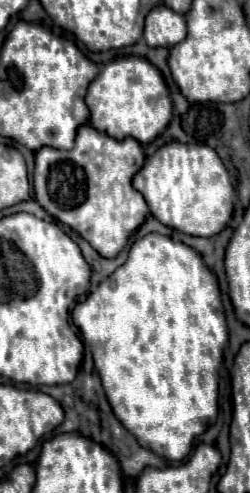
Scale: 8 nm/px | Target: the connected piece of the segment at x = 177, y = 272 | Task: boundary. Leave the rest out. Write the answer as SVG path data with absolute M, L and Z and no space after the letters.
M160 233L136 239L126 263L104 279L86 301L74 307L72 321L92 351L106 399L118 421L142 447L164 459L182 461L190 453L194 437L202 435L218 417L216 371L223 361L224 345L228 343L218 281L202 263L202 257L192 247Z

